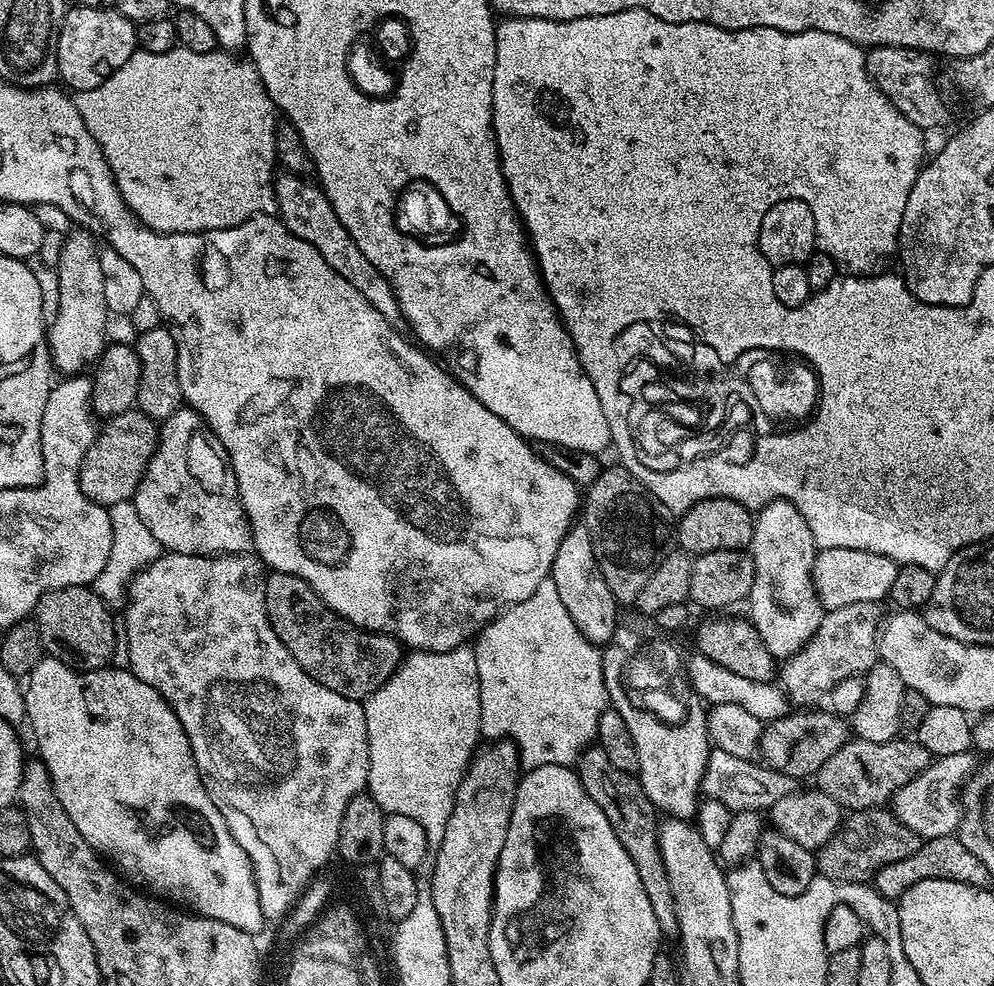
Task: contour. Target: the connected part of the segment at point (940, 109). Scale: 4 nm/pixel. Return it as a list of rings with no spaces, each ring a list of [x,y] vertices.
[[[876,47],[865,53],[867,72],[889,102],[921,131],[930,132],[947,122],[948,108],[932,84],[930,68],[925,60],[923,53],[908,47]]]

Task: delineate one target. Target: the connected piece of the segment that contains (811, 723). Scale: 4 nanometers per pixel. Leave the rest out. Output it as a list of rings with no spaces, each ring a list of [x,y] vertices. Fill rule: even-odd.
[[[792,710],[789,711],[787,716],[765,723],[764,733],[760,736],[759,759],[767,764],[769,768],[778,770],[787,776],[797,778],[803,778],[803,776],[815,777],[817,770],[822,766],[822,762],[826,762],[826,758],[830,758],[830,754],[837,752],[850,738],[849,725],[835,712],[831,710],[816,711],[820,710]]]

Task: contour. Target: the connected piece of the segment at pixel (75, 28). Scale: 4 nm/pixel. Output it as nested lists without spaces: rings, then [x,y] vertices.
[[[69,7],[60,21],[60,33],[56,39],[56,61],[58,76],[69,84],[73,93],[94,90],[132,57],[137,51],[136,24],[125,18],[119,10],[111,7],[82,8]]]

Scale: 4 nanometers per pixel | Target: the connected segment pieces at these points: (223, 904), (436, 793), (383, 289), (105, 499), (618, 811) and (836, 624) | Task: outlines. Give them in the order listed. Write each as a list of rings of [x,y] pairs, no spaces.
[[[45,655],[44,659],[38,662],[38,666],[34,666],[34,670],[26,678],[26,687],[24,688],[26,724],[27,727],[32,727],[32,732],[36,735],[36,748],[40,751],[37,752],[38,758],[44,763],[50,774],[54,794],[58,798],[58,802],[62,802],[62,810],[66,810],[66,814],[70,814],[70,822],[74,822],[74,826],[78,826],[78,834],[82,834],[82,838],[86,838],[86,842],[90,842],[92,849],[99,852],[101,857],[111,861],[133,885],[143,886],[151,895],[163,898],[181,909],[191,910],[195,915],[214,918],[218,922],[226,922],[243,932],[259,933],[259,928],[265,927],[266,921],[258,898],[258,886],[252,873],[252,863],[246,850],[242,850],[242,846],[238,846],[238,842],[234,842],[234,834],[226,826],[226,818],[222,818],[218,806],[214,806],[214,802],[210,802],[210,794],[206,790],[204,778],[200,775],[196,765],[192,747],[186,738],[186,730],[182,730],[182,722],[178,722],[174,710],[165,702],[162,694],[158,694],[158,690],[154,690],[154,686],[146,686],[146,682],[139,680],[130,670],[116,667],[109,666],[98,668],[94,672],[86,672],[72,668],[69,664],[54,659],[53,656]]]
[[[468,646],[446,650],[445,652],[409,651],[401,659],[398,670],[393,676],[381,688],[374,690],[374,694],[363,701],[363,705],[366,714],[366,734],[368,735],[368,782],[366,785],[368,795],[374,798],[374,802],[378,802],[378,806],[387,815],[406,814],[406,818],[414,818],[414,822],[418,822],[418,826],[422,826],[426,830],[429,845],[439,846],[442,842],[442,834],[446,834],[446,822],[450,822],[450,814],[454,810],[454,798],[458,794],[458,786],[466,774],[468,763],[472,760],[482,740],[480,687],[478,686],[478,666],[476,665],[475,651]]]
[[[291,174],[277,175],[274,183],[278,219],[298,238],[302,238],[302,242],[310,242],[310,246],[314,246],[314,250],[318,250],[318,254],[326,258],[326,266],[330,266],[334,274],[342,274],[342,278],[346,278],[346,282],[350,282],[350,286],[354,286],[354,290],[358,290],[358,294],[362,294],[362,298],[366,298],[366,302],[370,302],[370,306],[374,306],[374,310],[378,310],[378,314],[382,314],[386,322],[394,326],[403,325],[404,315],[390,282],[380,273],[378,266],[374,266],[374,262],[370,262],[370,258],[366,258],[366,254],[358,250],[358,242],[354,242],[346,226],[338,222],[338,214],[334,214],[334,206],[330,206],[319,183]]]
[[[135,406],[117,416],[107,417],[97,431],[96,440],[90,450],[86,450],[86,458],[82,458],[82,494],[86,494],[90,502],[105,506],[132,500],[142,482],[146,466],[156,452],[157,439],[157,421],[150,419]]]
[[[589,746],[580,754],[578,771],[582,786],[586,786],[586,794],[598,802],[602,814],[614,826],[614,834],[618,834],[618,842],[630,854],[630,862],[638,870],[638,878],[642,881],[642,890],[646,890],[646,899],[654,909],[654,918],[658,918],[661,937],[679,937],[680,923],[674,910],[674,893],[670,890],[670,878],[666,878],[666,866],[662,862],[660,849],[660,830],[658,827],[658,809],[646,798],[646,790],[639,779],[626,770],[618,770],[613,766],[606,750],[598,746]]]
[[[871,600],[870,602],[854,602],[854,606],[842,606],[825,611],[814,638],[810,638],[810,642],[806,642],[806,646],[802,646],[802,650],[798,650],[779,665],[779,688],[793,705],[819,705],[816,703],[819,700],[823,701],[832,688],[838,686],[838,682],[842,682],[842,678],[850,678],[870,671],[878,660],[878,629],[882,624],[880,607],[881,605],[877,601]]]

